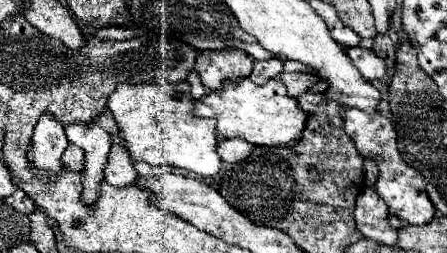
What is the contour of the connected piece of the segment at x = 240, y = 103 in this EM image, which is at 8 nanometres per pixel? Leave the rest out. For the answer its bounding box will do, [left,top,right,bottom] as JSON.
[195,77,309,147]

